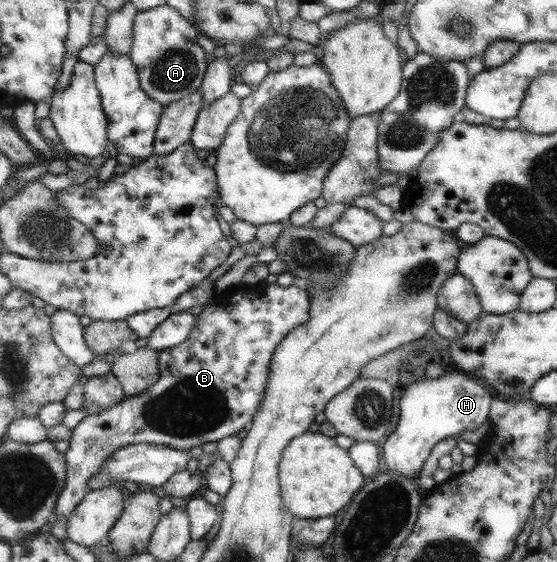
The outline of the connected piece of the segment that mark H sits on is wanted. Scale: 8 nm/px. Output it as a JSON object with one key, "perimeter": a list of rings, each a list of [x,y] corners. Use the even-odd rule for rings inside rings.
{"perimeter":[[[448,371],[440,378],[419,378],[414,379],[401,392],[400,400],[400,421],[395,434],[388,437],[384,448],[384,461],[388,470],[403,474],[409,477],[417,476],[423,469],[423,463],[431,455],[431,449],[449,437],[459,438],[459,433],[465,431],[477,431],[483,427],[490,418],[490,409],[495,394],[491,394],[481,381],[467,375],[465,372]]]}

